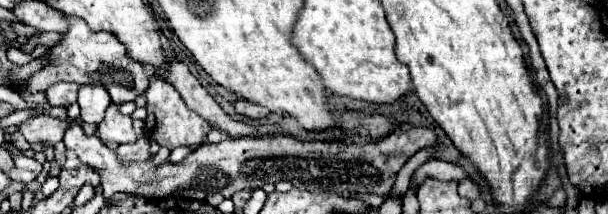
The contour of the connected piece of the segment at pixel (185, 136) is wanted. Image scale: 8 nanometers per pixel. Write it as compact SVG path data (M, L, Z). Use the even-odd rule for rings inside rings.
M152 75L150 77L150 89L144 93L148 99L148 117L146 117L146 135L156 141L160 147L176 149L176 147L190 147L196 149L206 141L208 135L208 121L202 119L196 111L190 111L182 99L182 95L162 77Z

